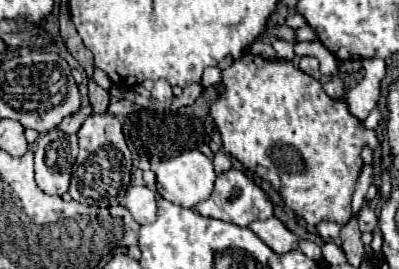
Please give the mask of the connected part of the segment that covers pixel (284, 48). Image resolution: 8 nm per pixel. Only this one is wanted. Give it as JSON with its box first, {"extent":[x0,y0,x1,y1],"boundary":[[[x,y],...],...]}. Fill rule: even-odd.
{"extent":[271,39,295,61],"boundary":[[[275,39],[271,45],[273,45],[273,49],[277,51],[277,59],[279,59],[279,61],[293,61],[293,57],[295,57],[295,53],[293,53],[293,43]]]}

